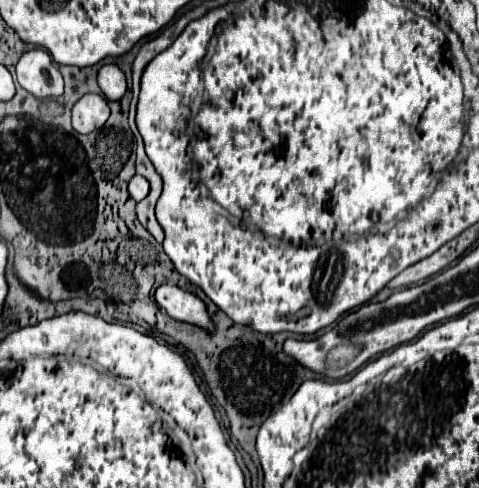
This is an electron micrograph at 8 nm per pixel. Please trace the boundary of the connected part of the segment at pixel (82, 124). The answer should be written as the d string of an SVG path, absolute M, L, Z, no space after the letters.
M83 95L73 107L73 129L81 135L87 135L95 129L101 129L109 117L109 105L103 95Z

